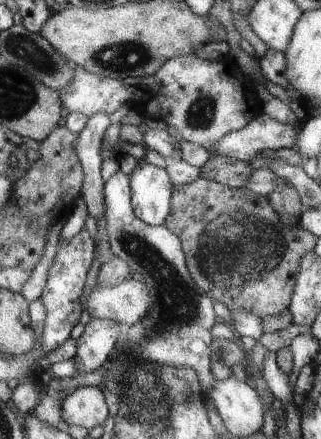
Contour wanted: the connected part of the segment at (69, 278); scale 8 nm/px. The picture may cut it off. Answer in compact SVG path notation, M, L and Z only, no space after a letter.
M86 228L81 229L81 231L77 233L77 235L73 235L73 237L71 237L71 239L67 239L65 243L61 243L61 239L59 239L59 243L57 244L57 249L56 249L56 255L53 258L52 265L47 275L46 285L43 289L42 295L40 296L41 301L43 301L43 305L45 305L45 315L46 315L45 323L43 323L43 335L41 335L41 341L43 341L43 351L45 351L45 356L47 356L48 353L51 353L51 351L55 351L55 349L59 349L59 347L61 347L61 345L63 345L63 343L65 343L65 341L67 341L67 339L70 338L71 329L73 329L73 327L75 327L75 325L78 324L79 318L81 317L81 313L83 313L84 311L83 307L81 307L81 301L79 301L79 297L81 297L80 291L85 285L85 281L87 281L87 273L89 273L89 268L91 267L91 263L93 263L93 259L95 258L94 247L95 245L93 243L93 239L91 239L91 235Z

